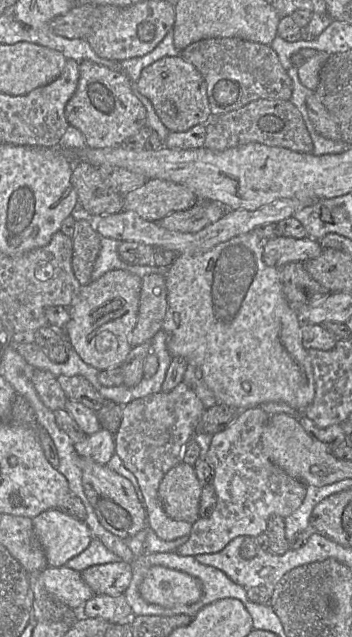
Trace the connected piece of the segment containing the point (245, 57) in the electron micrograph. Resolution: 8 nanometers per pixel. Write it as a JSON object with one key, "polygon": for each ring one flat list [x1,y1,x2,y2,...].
{"polygon":[[209,38,183,49,181,57,192,64,204,78,212,118,260,99,291,100,292,80,270,45,240,38]]}

